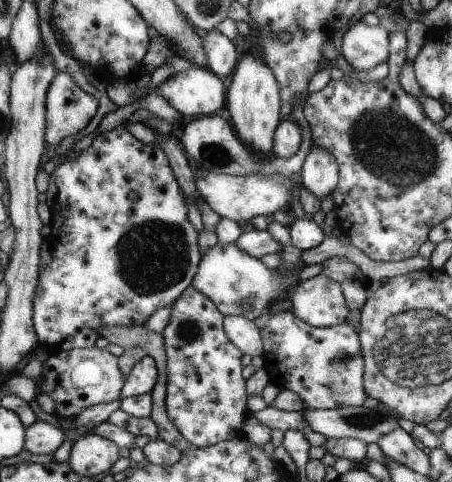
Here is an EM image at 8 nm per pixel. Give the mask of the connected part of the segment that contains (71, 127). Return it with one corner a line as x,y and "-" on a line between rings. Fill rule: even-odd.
66,72
55,75
46,94
47,144
55,147
63,138
83,130
97,110
97,100
85,93

